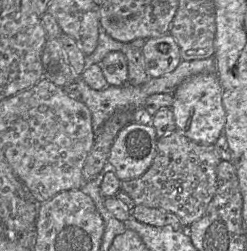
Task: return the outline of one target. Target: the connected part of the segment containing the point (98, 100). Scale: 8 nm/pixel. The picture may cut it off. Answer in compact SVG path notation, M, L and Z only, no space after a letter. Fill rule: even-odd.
M215 57L202 60L181 61L174 71L158 78L151 78L146 83L139 86L125 84L120 87L108 86L102 90L94 90L91 89L81 78L76 78L74 81L76 81L81 94L80 101L87 106L91 113L92 130L94 137L96 137L104 123L117 111L136 111L137 109L142 109L145 100L149 96L159 93L173 94L182 82L198 74L216 74Z

